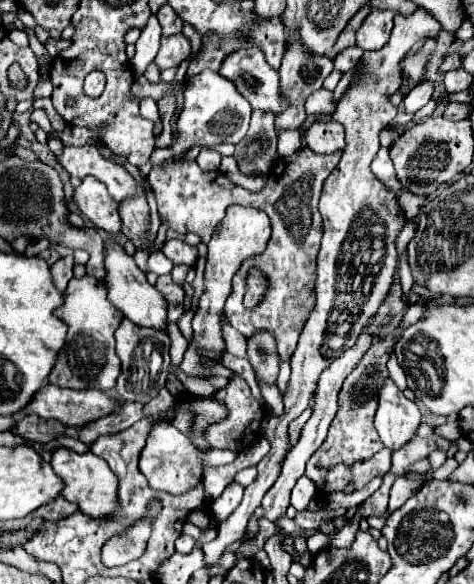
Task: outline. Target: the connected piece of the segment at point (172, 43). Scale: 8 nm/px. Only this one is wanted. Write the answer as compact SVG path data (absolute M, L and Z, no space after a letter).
M183 34L163 36L155 62L161 70L165 70L165 68L171 68L171 66L179 66L189 54L191 54L191 44Z

